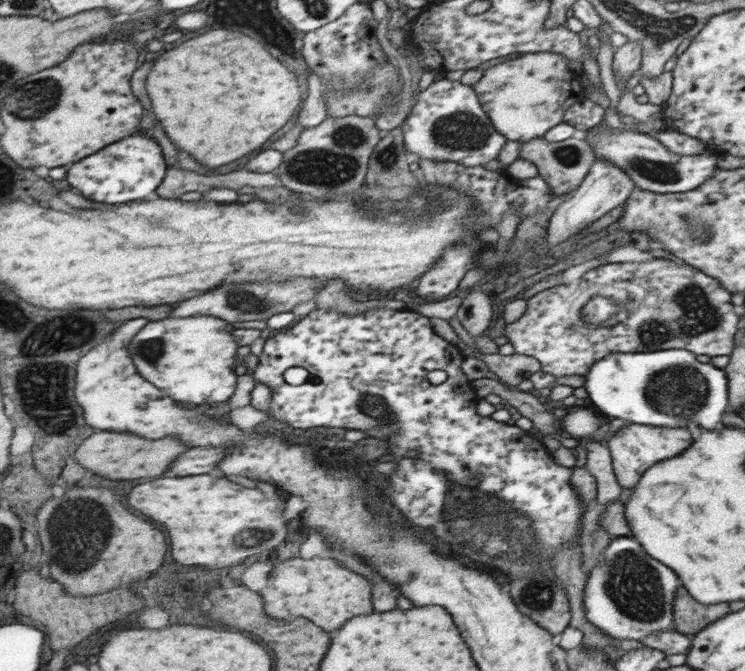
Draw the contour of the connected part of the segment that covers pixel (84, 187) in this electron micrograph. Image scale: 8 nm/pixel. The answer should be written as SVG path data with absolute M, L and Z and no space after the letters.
M134 134L126 140L118 140L118 144L110 144L110 148L102 148L102 152L96 152L78 164L72 164L66 180L78 188L84 198L106 204L122 204L154 194L164 176L166 164L160 146L144 134Z

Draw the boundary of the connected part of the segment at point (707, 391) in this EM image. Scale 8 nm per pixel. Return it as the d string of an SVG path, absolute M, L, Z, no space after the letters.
M682 348L662 350L658 352L628 352L614 356L605 356L590 367L583 385L592 396L592 402L606 412L608 416L622 418L634 424L652 424L652 426L686 427L688 422L696 422L700 428L708 430L720 430L722 426L722 414L729 403L727 376L724 369L715 367L711 363L702 363L696 359L692 352Z

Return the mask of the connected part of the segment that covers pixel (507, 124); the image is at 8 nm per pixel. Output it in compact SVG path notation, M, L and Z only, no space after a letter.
M557 52L522 53L484 71L473 89L500 134L508 140L528 142L563 122L568 108L584 95L585 86L577 72L568 67L567 59Z

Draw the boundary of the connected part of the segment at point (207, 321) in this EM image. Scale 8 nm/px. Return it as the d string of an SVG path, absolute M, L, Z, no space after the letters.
M214 316L166 318L148 322L138 340L128 344L138 372L146 381L166 390L170 398L182 404L214 404L228 400L236 390L237 340L232 340L232 326Z

